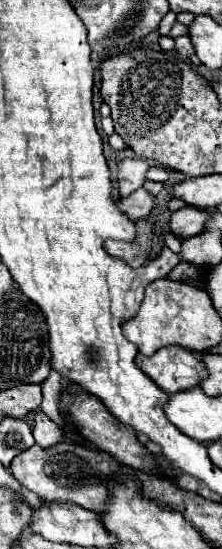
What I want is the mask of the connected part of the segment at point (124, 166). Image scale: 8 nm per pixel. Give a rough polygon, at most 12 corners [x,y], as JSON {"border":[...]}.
{"border":[[127,157],[117,163],[119,195],[143,187],[149,163]]}

